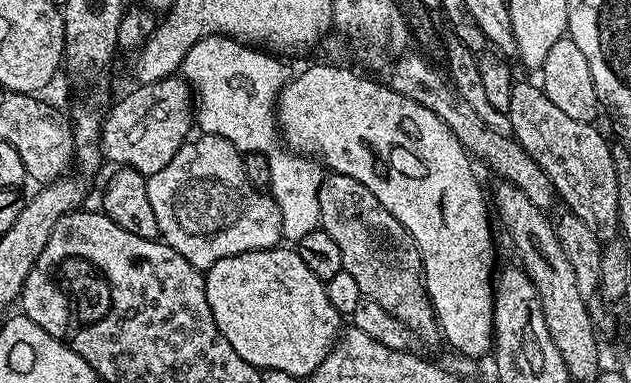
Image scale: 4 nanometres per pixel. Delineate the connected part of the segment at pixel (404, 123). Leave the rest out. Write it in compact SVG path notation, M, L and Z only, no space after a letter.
M339 64L327 65L331 66L311 66L308 70L301 71L296 78L294 75L280 92L277 99L277 130L282 141L295 152L311 152L311 149L316 146L320 154L318 157L328 171L353 176L353 180L361 180L361 184L365 184L365 188L369 188L369 192L373 192L373 196L377 196L377 200L381 200L383 207L389 212L393 212L393 216L406 228L409 236L415 242L416 248L419 249L419 255L423 261L423 286L427 289L432 308L435 309L435 319L439 321L442 341L447 341L457 353L464 354L467 358L481 357L486 350L488 353L493 346L493 327L491 324L495 311L493 275L496 273L497 265L495 266L495 242L491 239L491 218L487 215L489 202L488 199L487 202L483 199L483 190L479 187L478 180L475 179L475 170L471 167L473 165L471 155L457 140L457 136L453 136L449 126L439 116L433 116L433 112L429 112L429 108L421 108L421 104L401 96L382 81L379 83L374 82L371 78L362 78L355 70L346 70L343 66L335 66Z

